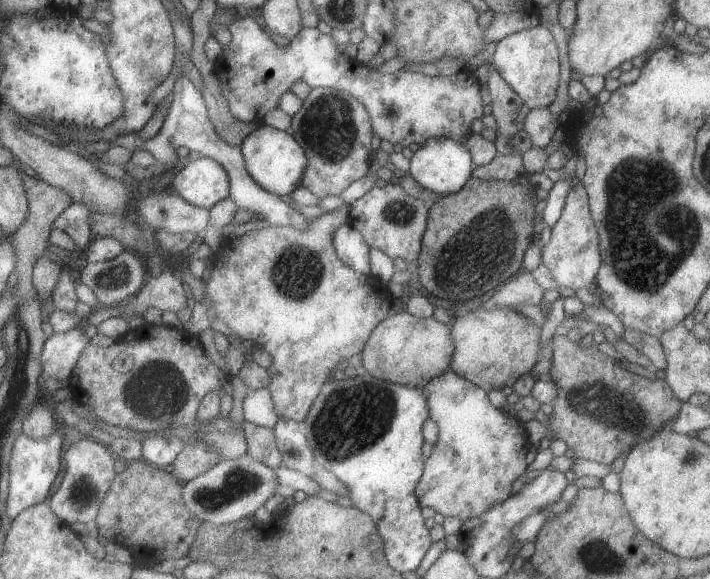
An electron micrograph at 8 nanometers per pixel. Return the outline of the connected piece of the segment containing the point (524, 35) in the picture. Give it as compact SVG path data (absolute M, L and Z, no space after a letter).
M544 22L500 39L492 62L526 106L541 109L554 102L560 84L560 60L556 41Z

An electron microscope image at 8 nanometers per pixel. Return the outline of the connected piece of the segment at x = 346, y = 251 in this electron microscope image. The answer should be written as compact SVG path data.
M348 222L336 229L335 243L344 262L361 273L373 274L371 244L354 225Z

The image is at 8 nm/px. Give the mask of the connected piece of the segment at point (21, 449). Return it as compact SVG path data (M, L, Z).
M56 431L50 438L34 440L25 432L20 435L19 441L15 446L14 458L12 458L12 480L11 480L11 497L9 498L9 513L15 519L23 510L30 509L33 506L46 502L54 482L58 480L62 472L62 459L64 454L64 436L61 432Z

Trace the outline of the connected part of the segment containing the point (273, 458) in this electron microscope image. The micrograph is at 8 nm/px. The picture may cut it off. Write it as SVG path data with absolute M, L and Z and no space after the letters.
M247 420L245 431L250 445L250 455L275 469L284 466L285 458L275 428L260 426Z

